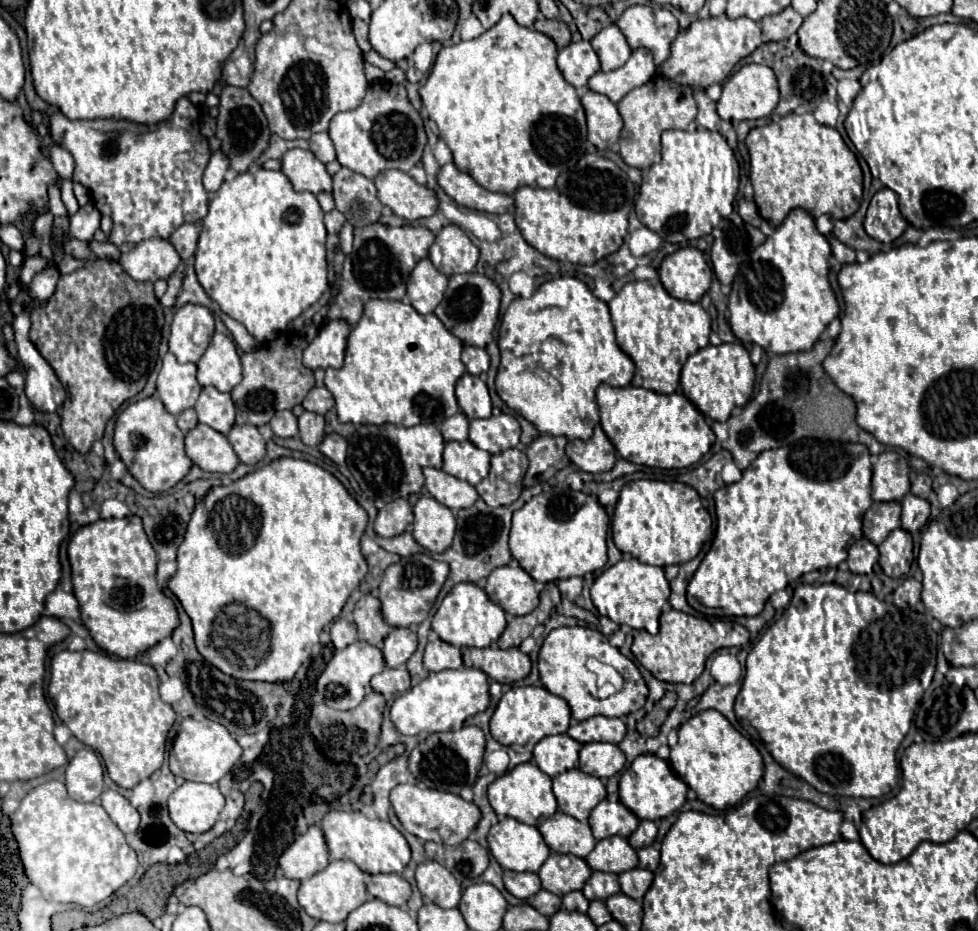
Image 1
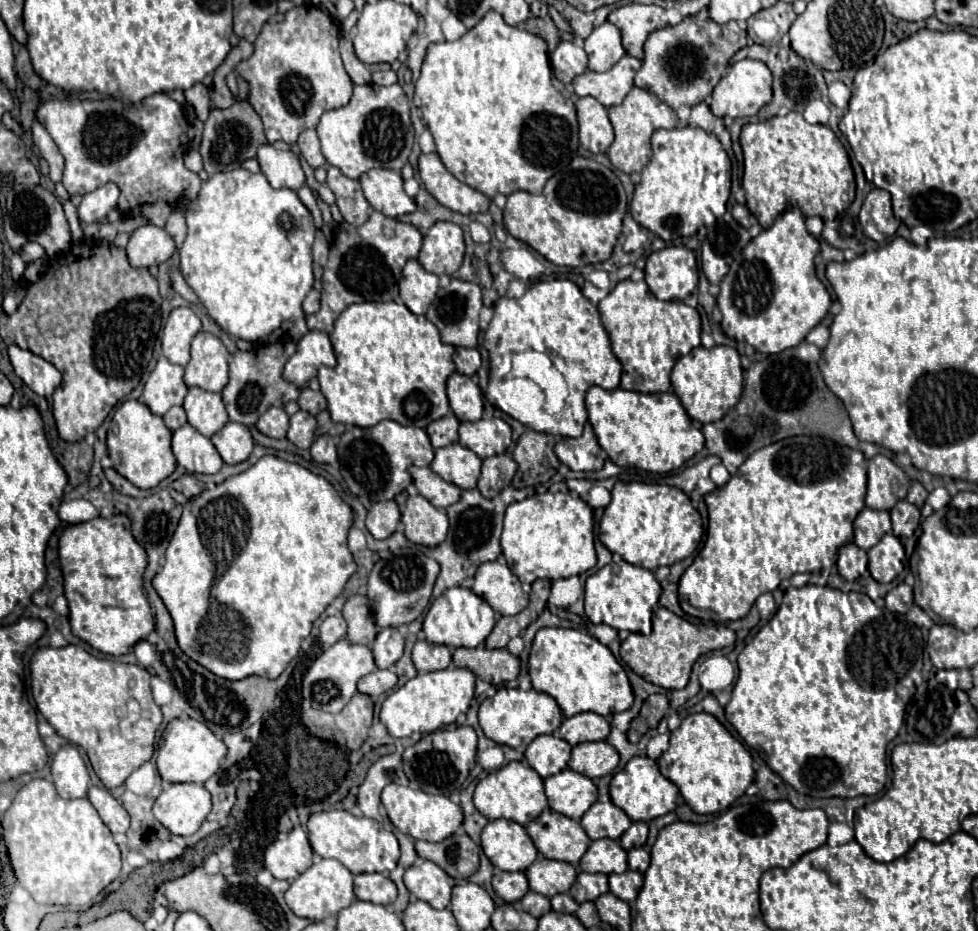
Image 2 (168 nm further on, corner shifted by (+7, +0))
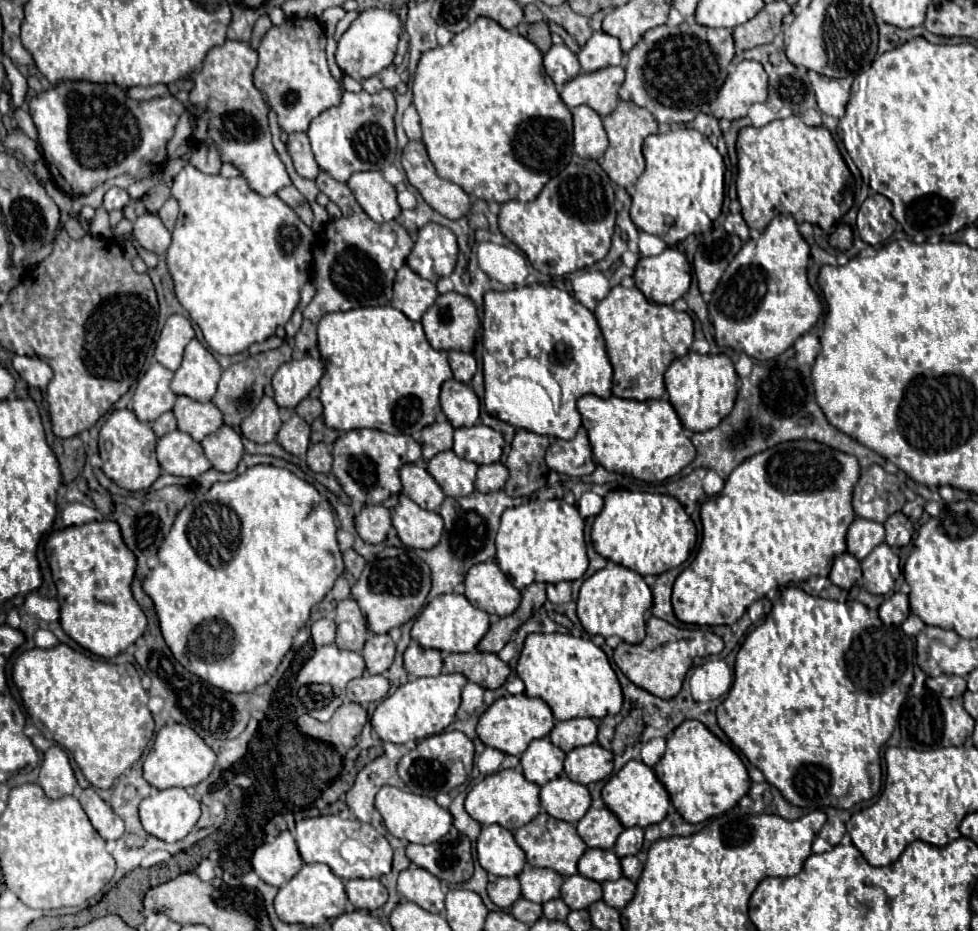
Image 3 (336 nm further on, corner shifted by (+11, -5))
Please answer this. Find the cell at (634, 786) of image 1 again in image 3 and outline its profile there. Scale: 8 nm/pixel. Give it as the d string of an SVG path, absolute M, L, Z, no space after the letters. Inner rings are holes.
M629 761L617 775L613 775L603 787L603 801L617 815L623 827L639 825L645 829L647 825L663 821L669 809L669 793L657 781L653 769L647 767L643 761Z

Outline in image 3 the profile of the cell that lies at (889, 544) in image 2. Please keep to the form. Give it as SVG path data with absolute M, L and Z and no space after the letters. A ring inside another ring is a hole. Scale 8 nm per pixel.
M881 543L863 561L863 581L865 589L873 595L885 595L893 589L901 574L900 559L892 547Z

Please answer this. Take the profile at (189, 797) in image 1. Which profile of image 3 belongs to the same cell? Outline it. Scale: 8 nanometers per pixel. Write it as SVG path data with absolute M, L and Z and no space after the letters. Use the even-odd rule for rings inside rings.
M179 787L155 791L139 805L143 829L165 843L183 839L195 827L199 815L199 801Z

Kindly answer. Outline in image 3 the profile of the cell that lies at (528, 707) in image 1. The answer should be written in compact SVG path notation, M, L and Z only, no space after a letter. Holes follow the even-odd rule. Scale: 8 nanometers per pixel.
M507 695L497 699L481 717L477 725L479 739L493 749L499 749L507 755L521 755L533 739L547 737L555 725L555 717L549 705L541 699L531 699L527 695Z

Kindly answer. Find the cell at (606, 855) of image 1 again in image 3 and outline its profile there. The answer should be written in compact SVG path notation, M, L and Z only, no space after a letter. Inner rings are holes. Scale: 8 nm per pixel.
M587 849L579 859L579 873L597 883L601 881L617 881L623 877L619 857L607 849Z

